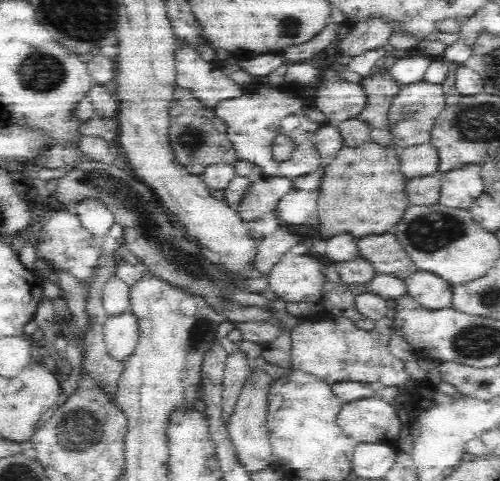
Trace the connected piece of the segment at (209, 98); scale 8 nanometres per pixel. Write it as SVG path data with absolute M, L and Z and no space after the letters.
M175 35L176 81L190 90L206 107L216 107L223 99L238 97L240 85L220 70L220 63L203 58L199 47Z

